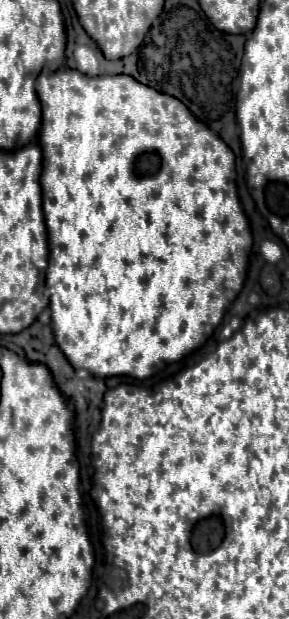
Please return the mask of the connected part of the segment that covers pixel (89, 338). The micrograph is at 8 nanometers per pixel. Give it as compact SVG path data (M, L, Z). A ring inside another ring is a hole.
M62 67L56 71L44 69L36 79L36 91L42 101L42 209L50 239L46 287L50 293L50 311L56 343L74 369L88 369L96 377L132 375L136 379L146 379L152 375L154 365L158 365L160 361L178 361L190 351L202 347L212 335L214 327L218 327L218 323L222 321L228 305L242 289L248 253L252 249L252 233L236 193L234 153L208 125L198 121L180 99L142 85L130 75L88 77L70 67Z

